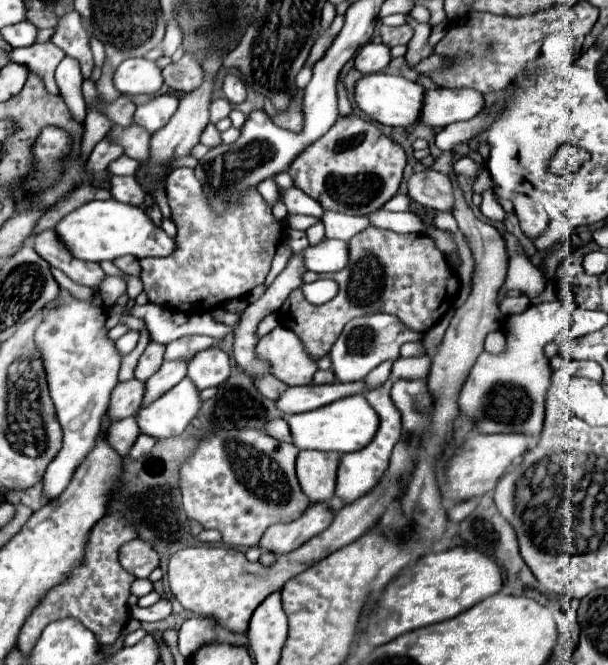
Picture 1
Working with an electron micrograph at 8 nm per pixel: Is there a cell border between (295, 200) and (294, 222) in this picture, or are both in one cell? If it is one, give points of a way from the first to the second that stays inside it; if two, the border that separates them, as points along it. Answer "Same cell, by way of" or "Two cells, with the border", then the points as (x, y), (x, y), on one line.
Two cells, with the border (288, 216), (305, 215), (316, 216), (321, 218)

